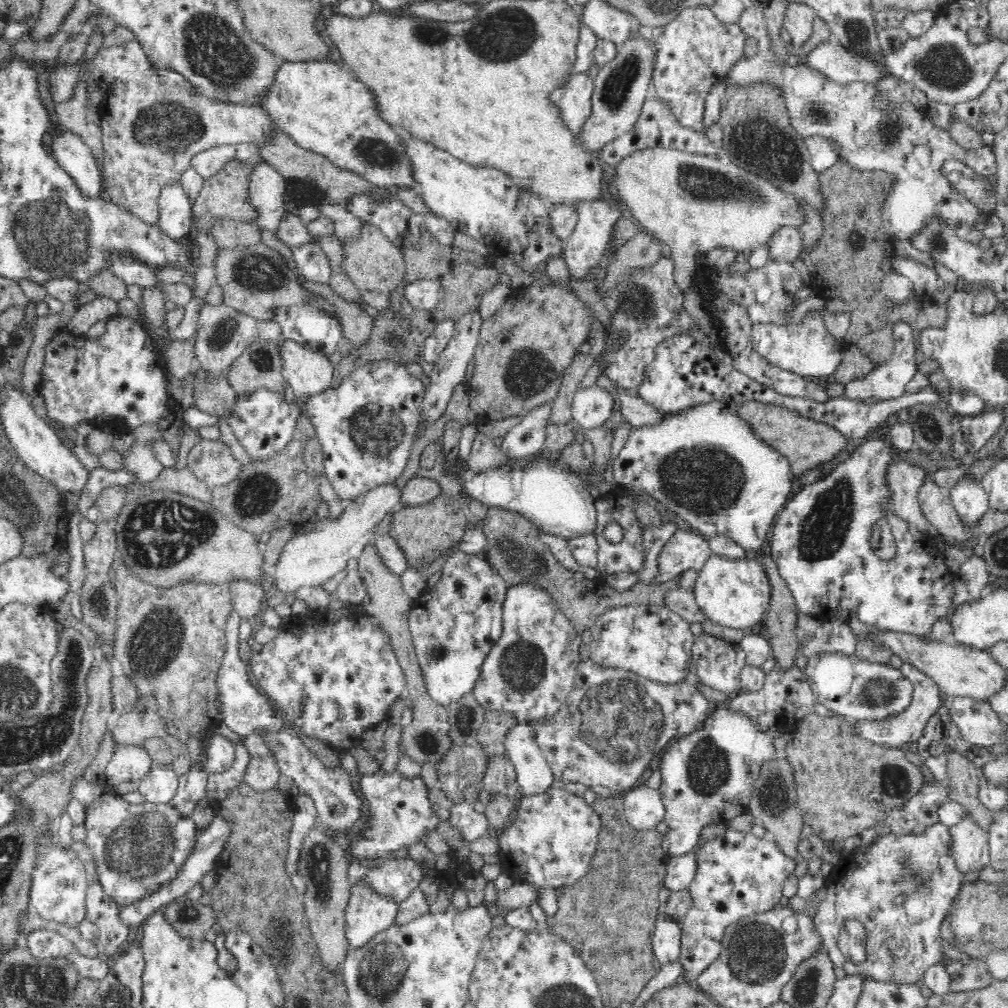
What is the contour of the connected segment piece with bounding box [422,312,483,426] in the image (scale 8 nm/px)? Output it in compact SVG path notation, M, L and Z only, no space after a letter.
M476 312L462 316L462 319L455 324L454 336L452 336L448 346L440 353L437 363L428 375L430 382L425 385L426 394L424 394L424 402L422 402L422 413L426 417L426 426L434 424L441 417L452 396L453 388L457 384L464 383L465 368L468 361L475 354L475 346L478 342L479 330L482 323L479 312Z

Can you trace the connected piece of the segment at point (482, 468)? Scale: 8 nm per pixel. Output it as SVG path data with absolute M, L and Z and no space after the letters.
M478 431L467 458L466 470L474 474L482 474L488 469L496 469L505 461L504 452L494 444L493 438Z

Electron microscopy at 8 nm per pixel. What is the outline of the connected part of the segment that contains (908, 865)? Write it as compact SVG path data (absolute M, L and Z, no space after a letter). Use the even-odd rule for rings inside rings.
M938 821L916 836L893 832L878 836L867 847L859 845L838 860L826 878L827 895L822 903L817 903L812 916L834 966L844 967L847 975L868 975L884 982L916 983L929 968L946 962L939 930L961 886L961 874L951 844L949 827ZM848 920L857 920L865 930L865 959L858 963L848 963L838 947L839 932Z

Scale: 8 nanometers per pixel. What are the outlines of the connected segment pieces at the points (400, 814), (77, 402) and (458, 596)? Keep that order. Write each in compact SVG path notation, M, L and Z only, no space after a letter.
M379 770L370 776L363 775L358 780L358 785L362 797L368 802L370 816L360 832L360 839L352 842L348 849L350 860L373 860L376 867L386 859L401 859L408 855L410 844L422 842L426 832L436 829L440 822L432 810L428 788L420 776L404 780L397 771L389 773Z
M117 314L107 321L107 330L97 339L86 338L63 330L52 338L46 346L45 365L38 393L44 397L47 420L52 426L73 428L80 422L93 425L124 426L126 430L136 430L142 424L156 426L166 416L174 414L176 406L170 402L166 384L166 367L162 353L150 334L144 332L133 319Z
M452 554L440 579L413 602L409 629L430 697L443 709L473 693L486 658L502 638L503 604L509 590L483 555Z

